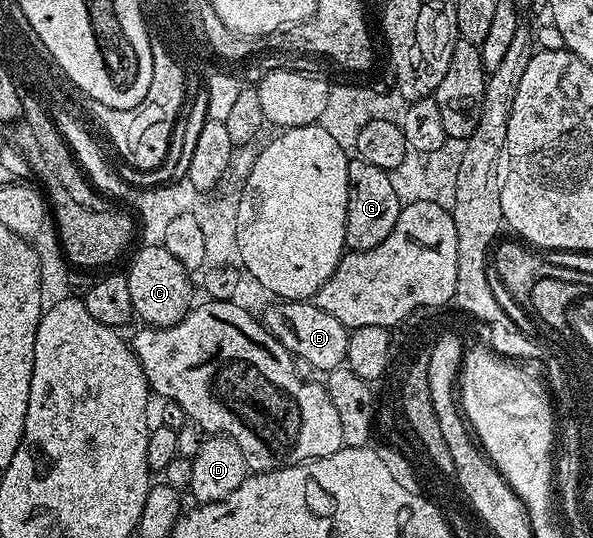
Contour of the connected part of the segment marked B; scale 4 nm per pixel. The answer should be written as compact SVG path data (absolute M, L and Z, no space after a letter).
M285 300L271 302L262 309L263 325L285 346L287 351L311 362L315 370L326 374L335 368L344 367L349 346L349 331L346 325L337 322L333 314L325 314L314 302Z

